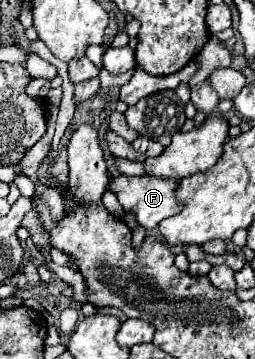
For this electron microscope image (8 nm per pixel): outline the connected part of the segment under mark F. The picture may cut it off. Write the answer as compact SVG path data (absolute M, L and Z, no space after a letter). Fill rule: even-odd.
M118 176L112 180L110 188L118 194L124 210L134 210L136 220L148 230L156 228L160 220L174 216L182 210L182 204L176 200L178 180L150 176Z

